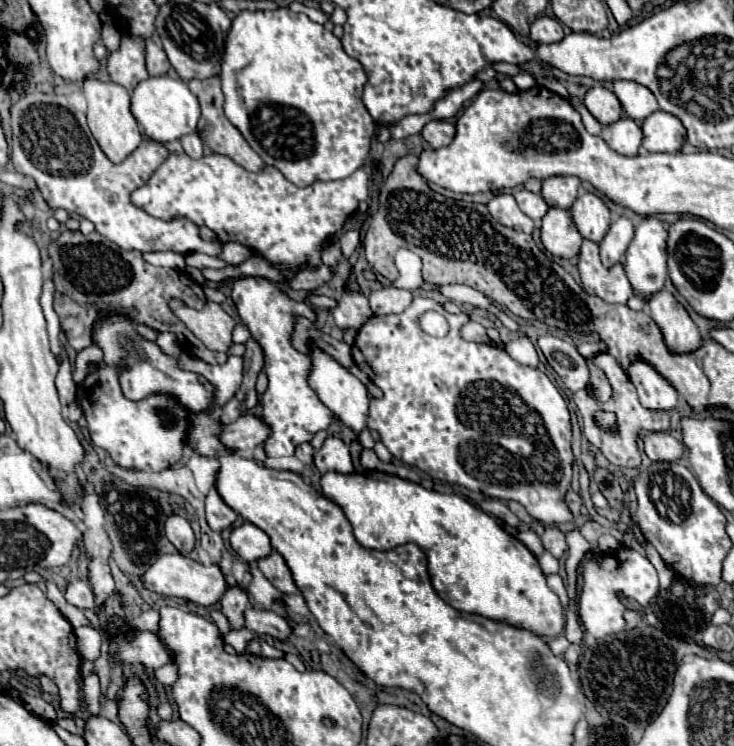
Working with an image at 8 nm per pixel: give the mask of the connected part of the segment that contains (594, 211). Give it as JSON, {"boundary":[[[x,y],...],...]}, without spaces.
{"boundary":[[[595,192],[581,194],[571,206],[571,216],[581,236],[593,242],[601,242],[609,230],[609,208]]]}

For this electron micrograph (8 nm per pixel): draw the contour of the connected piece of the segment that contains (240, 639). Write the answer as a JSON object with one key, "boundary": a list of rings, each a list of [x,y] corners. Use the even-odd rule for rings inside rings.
{"boundary":[[[243,628],[243,630],[231,630],[231,632],[225,636],[225,642],[231,644],[231,646],[235,648],[235,652],[241,654],[241,652],[245,652],[247,642],[253,640],[253,638],[255,638],[255,634],[249,632],[247,628]]]}

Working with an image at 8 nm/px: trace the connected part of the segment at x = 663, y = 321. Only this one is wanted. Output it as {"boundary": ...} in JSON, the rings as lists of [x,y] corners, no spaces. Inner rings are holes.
{"boundary":[[[659,290],[649,298],[649,314],[659,324],[665,344],[673,352],[689,352],[701,344],[701,334],[685,306],[667,290]]]}

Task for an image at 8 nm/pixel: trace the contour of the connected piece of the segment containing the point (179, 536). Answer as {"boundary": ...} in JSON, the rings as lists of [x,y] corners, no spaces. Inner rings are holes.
{"boundary":[[[169,516],[167,522],[165,522],[165,532],[167,532],[167,538],[169,542],[183,554],[187,556],[193,546],[195,546],[195,534],[189,526],[189,522],[181,516]]]}

